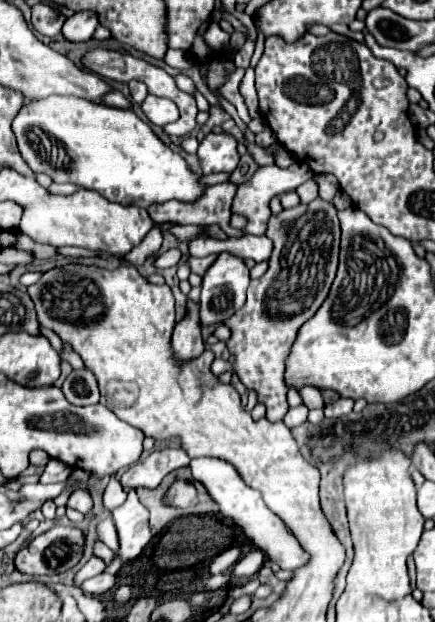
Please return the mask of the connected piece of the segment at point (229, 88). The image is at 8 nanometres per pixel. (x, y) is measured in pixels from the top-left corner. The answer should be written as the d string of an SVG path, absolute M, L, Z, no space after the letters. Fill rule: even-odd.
M234 68L234 70L226 76L226 82L218 88L218 92L220 92L222 98L226 98L230 104L236 106L238 116L242 118L242 122L248 124L248 122L250 122L250 114L248 114L248 108L246 108L246 104L244 104L242 94L240 94L240 82L242 82L242 78L244 78L244 68Z

